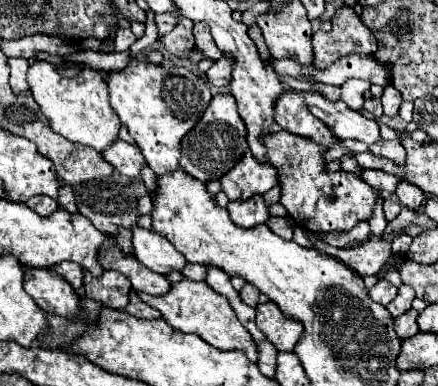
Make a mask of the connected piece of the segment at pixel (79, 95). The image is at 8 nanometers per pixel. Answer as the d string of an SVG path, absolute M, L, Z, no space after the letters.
M40 60L30 66L26 80L34 100L42 108L44 116L50 120L54 132L62 134L66 140L102 152L102 148L108 148L118 138L118 130L120 130L118 116L110 108L106 96L108 88L98 70L84 66L76 78L66 78L60 76L50 62Z

